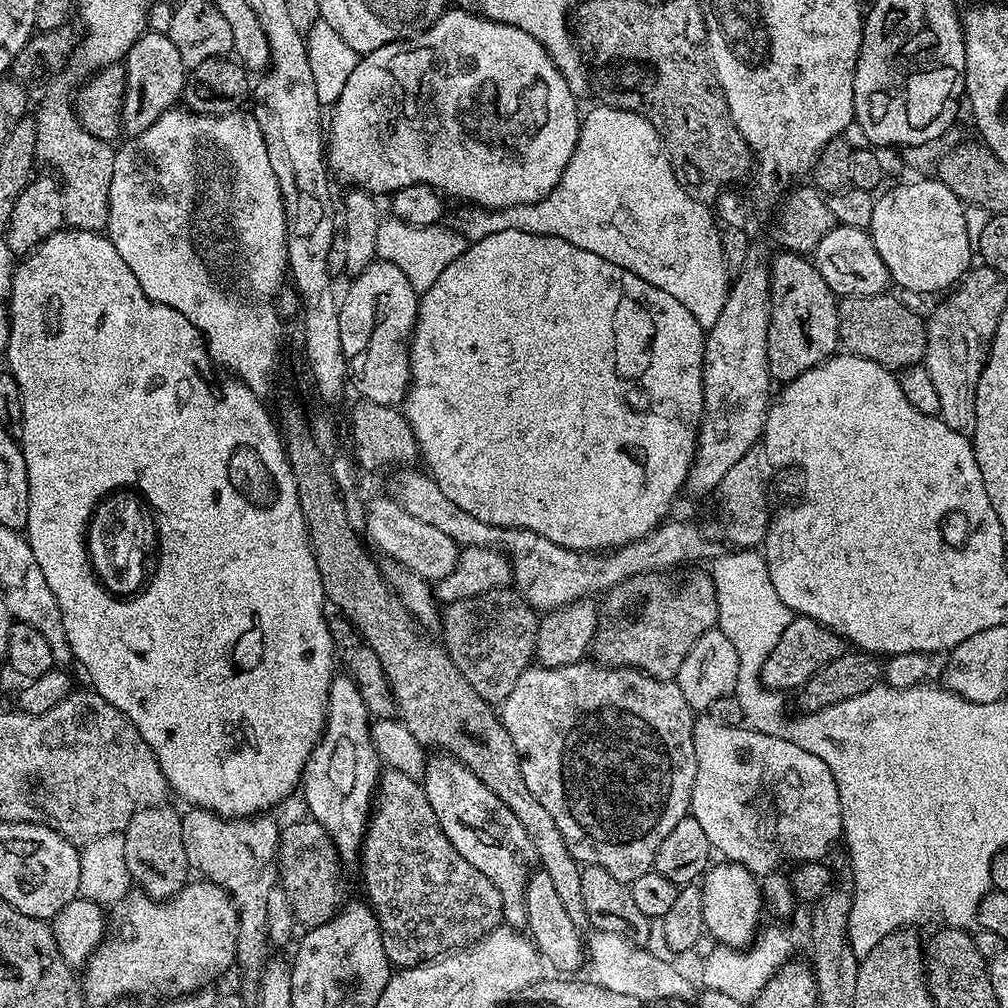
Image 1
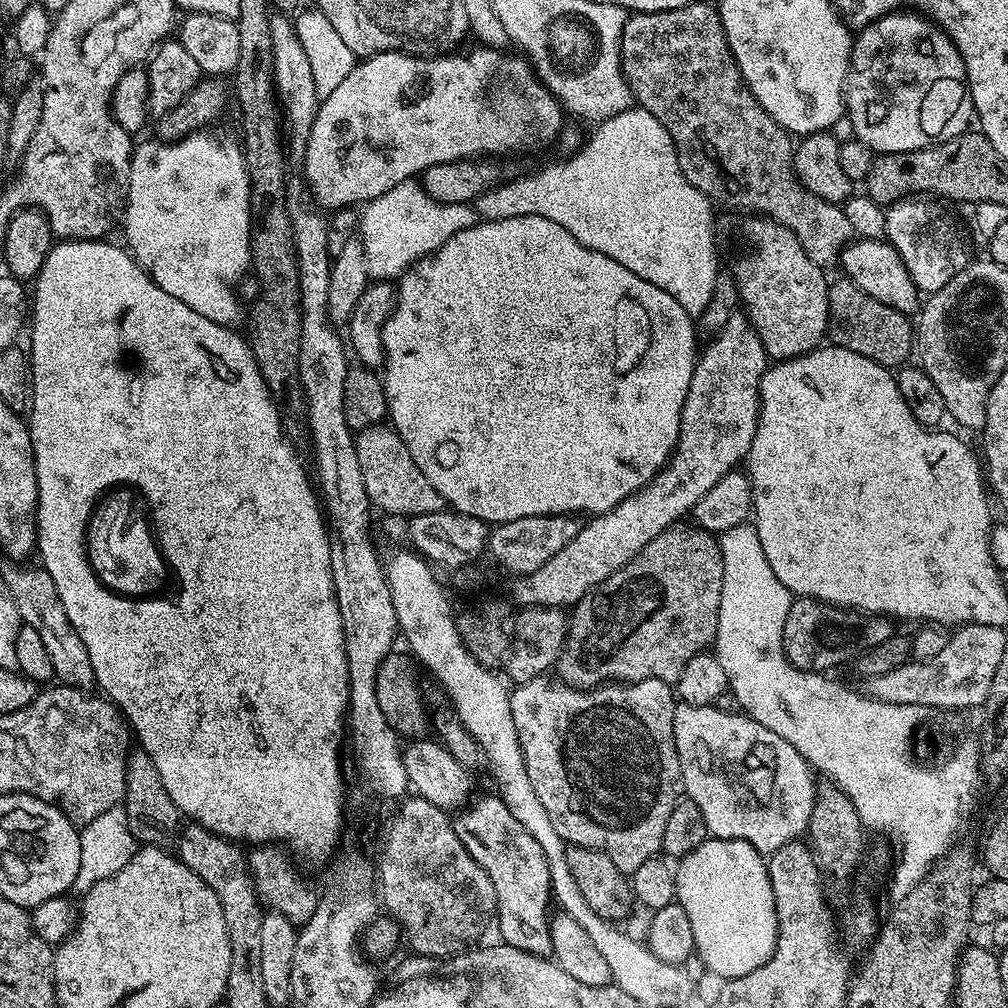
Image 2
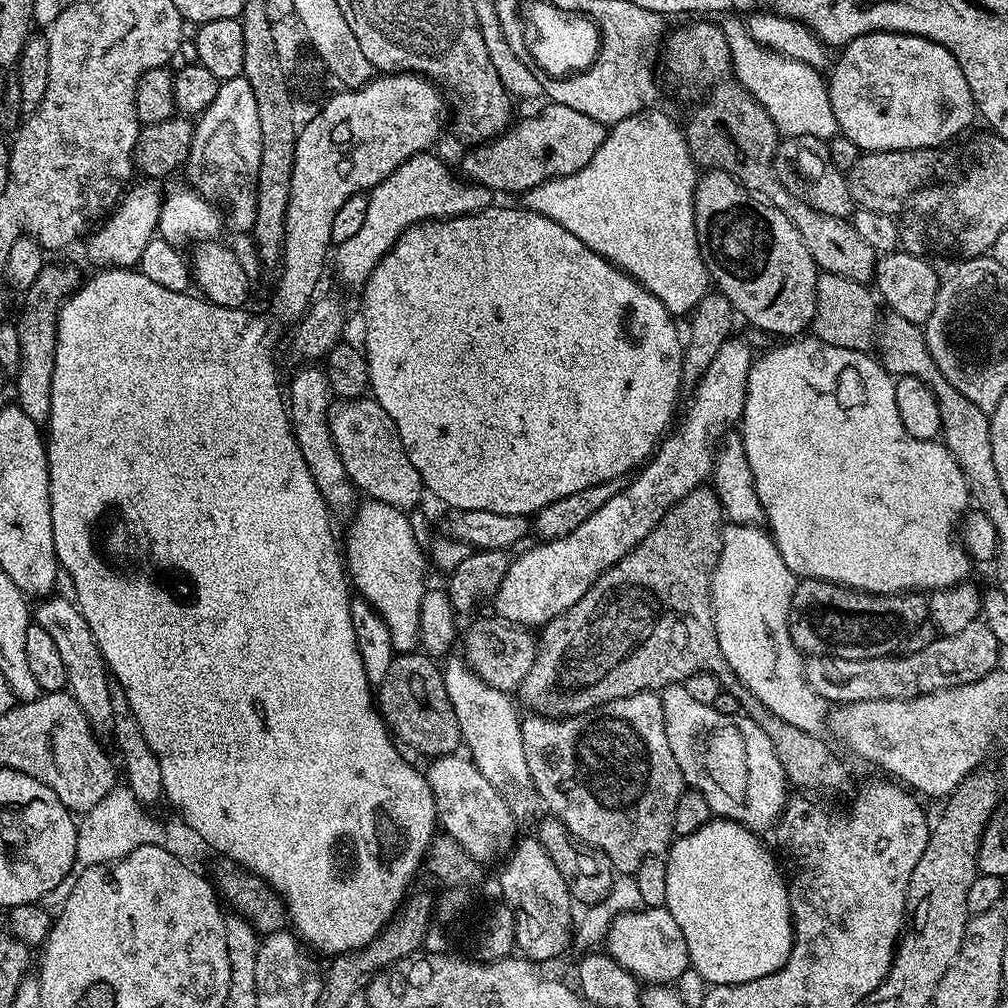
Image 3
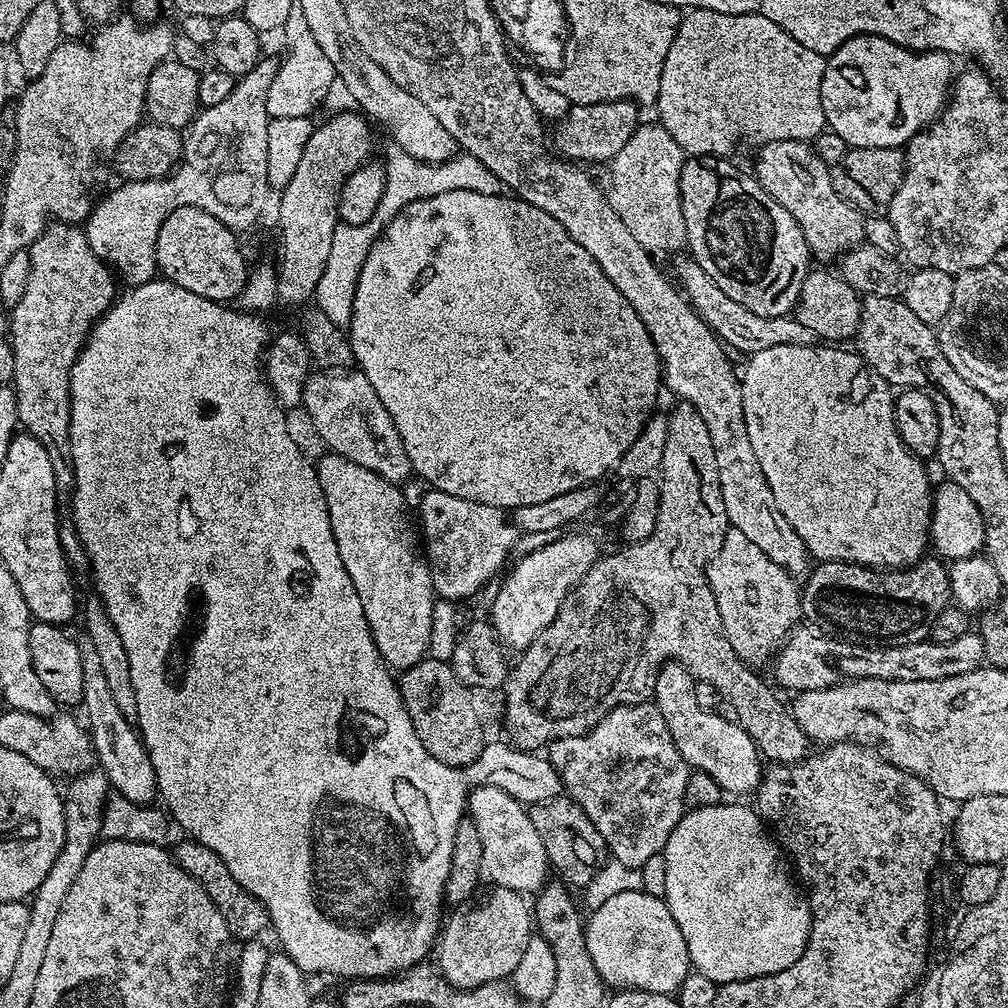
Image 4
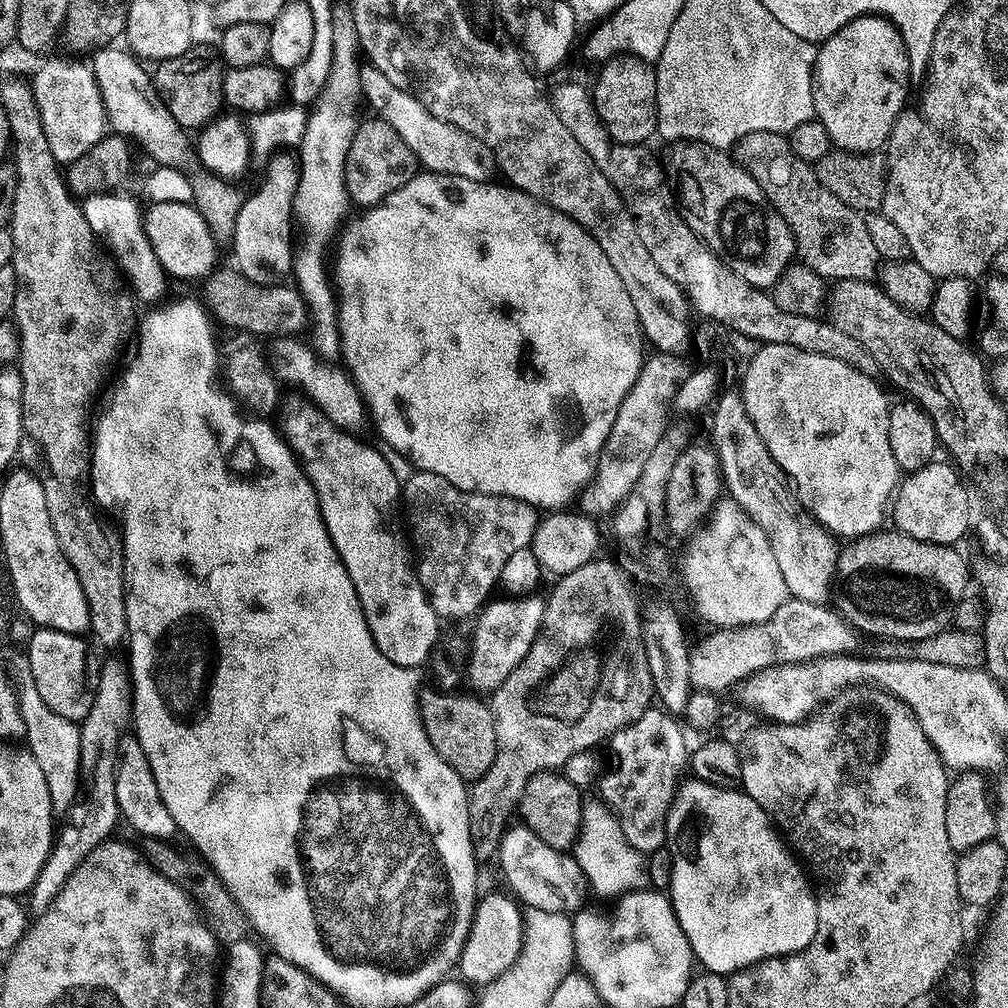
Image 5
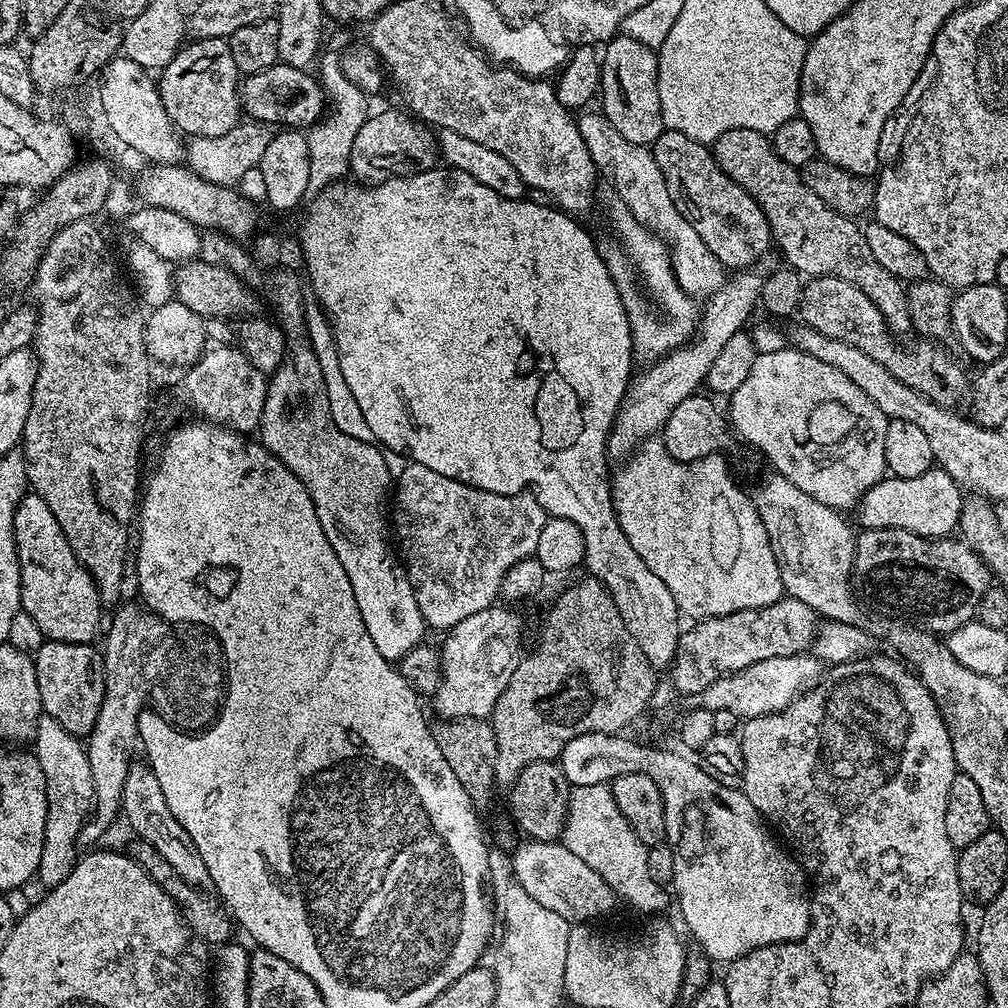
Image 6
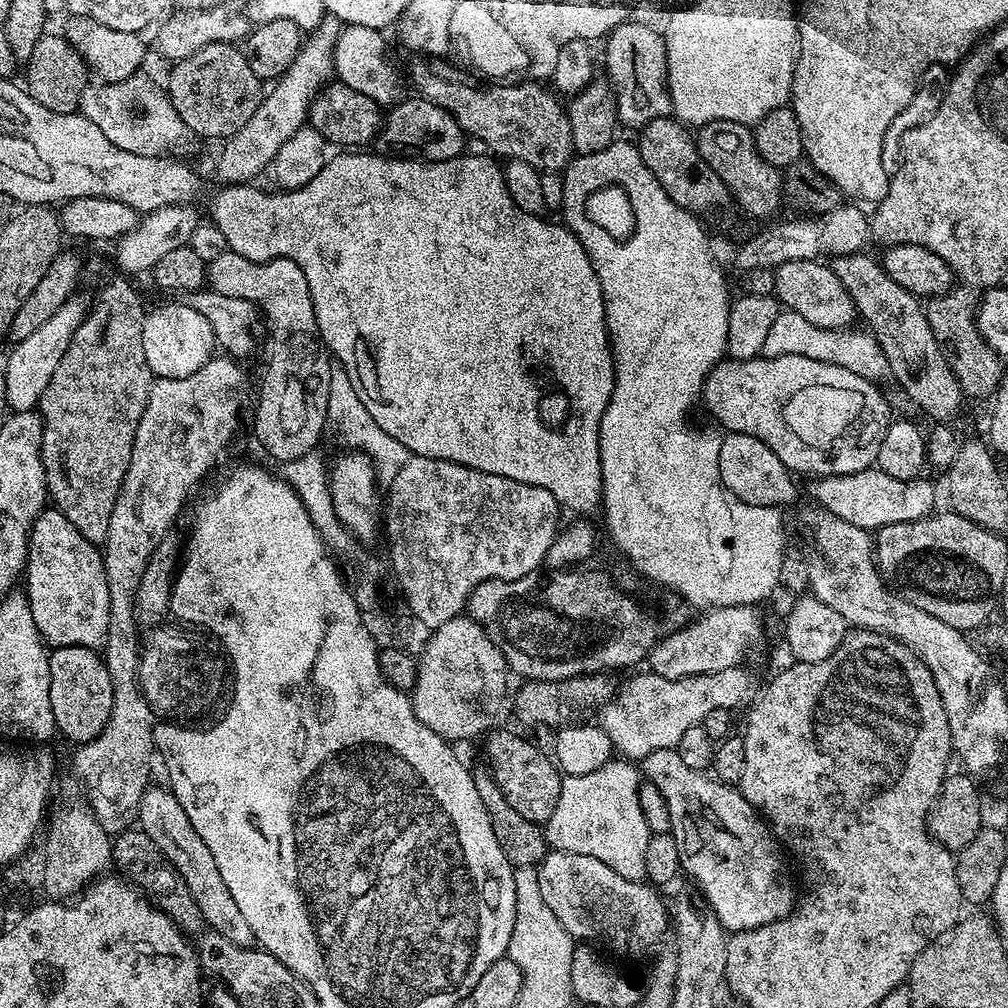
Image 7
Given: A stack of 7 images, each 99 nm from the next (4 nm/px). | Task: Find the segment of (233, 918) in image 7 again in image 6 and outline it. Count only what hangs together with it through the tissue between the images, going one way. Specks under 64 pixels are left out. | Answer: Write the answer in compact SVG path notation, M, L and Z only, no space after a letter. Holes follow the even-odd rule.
M129 763L126 782L122 786L122 809L123 819L128 819L128 824L133 828L135 835L141 840L150 842L178 870L178 874L190 886L204 890L211 885L210 870L206 868L206 862L202 862L202 854L198 854L198 846L194 846L190 834L178 826L178 818L170 814L170 806L166 806L166 798L162 794L162 786L158 783L158 778L154 778L152 769L147 763Z

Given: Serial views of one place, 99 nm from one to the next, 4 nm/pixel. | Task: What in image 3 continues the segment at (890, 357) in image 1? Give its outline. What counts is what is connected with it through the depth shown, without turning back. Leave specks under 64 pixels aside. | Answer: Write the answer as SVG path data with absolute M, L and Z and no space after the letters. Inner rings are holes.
M820 272L816 277L816 313L810 328L816 339L846 350L868 352L877 343L882 312L876 309L877 297L868 284L859 284L838 274Z

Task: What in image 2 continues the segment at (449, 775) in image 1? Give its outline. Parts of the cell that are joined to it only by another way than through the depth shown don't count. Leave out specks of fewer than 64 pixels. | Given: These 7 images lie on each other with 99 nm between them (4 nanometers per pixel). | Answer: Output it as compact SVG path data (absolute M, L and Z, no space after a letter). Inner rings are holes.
M493 794L493 796L484 796L481 800L479 800L479 798L473 799L471 803L459 809L459 811L455 813L452 825L454 826L454 834L458 834L458 838L462 842L462 846L466 846L466 850L470 854L470 858L474 858L474 862L478 862L478 866L482 866L482 870L486 870L486 874L490 874L490 882L494 882L494 894L496 895L496 915L494 920L497 925L500 923L499 939L503 941L503 943L514 946L523 952L529 952L535 956L551 957L552 943L550 942L550 911L548 912L548 904L550 906L553 903L553 895L550 880L550 869L547 866L546 854L542 852L542 847L538 846L538 842L530 836L529 831L522 826L521 822L518 822L517 819L510 814L510 810L508 810L504 805L500 796L496 794Z

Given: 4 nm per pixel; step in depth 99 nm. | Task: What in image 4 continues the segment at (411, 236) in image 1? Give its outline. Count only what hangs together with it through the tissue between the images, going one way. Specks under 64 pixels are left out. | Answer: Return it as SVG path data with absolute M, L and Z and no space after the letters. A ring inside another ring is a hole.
M392 150L384 169L384 193L370 222L362 222L362 226L342 223L336 225L334 242L330 242L330 258L326 258L326 270L322 270L322 278L316 287L315 307L322 309L330 322L347 329L352 323L352 299L356 293L358 278L376 239L407 204L418 202L422 198L434 198L434 194L446 194L448 190L474 190L474 194L491 196L503 196L509 191L506 182L502 182L502 178L498 178L498 174L490 170L490 166L482 166L482 162L478 162L478 158L473 156L457 154L446 162L431 164L418 162L418 158L410 158L410 154L405 152Z

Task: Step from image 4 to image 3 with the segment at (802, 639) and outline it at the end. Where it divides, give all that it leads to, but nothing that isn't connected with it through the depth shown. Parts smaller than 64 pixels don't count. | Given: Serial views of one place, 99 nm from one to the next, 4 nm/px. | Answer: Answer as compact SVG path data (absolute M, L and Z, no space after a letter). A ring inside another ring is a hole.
M983 619L970 622L958 634L941 635L926 650L878 658L847 660L837 656L812 658L804 665L808 685L829 705L839 706L871 700L909 700L947 688L972 684L997 671L1002 645Z

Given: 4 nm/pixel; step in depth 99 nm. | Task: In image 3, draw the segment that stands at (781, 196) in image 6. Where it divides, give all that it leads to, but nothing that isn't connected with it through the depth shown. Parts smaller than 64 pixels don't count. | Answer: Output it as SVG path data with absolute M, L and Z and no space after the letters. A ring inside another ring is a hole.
M784 136L776 148L772 165L782 186L790 190L794 198L827 216L851 217L854 205L847 175L840 172L838 166L834 166L825 141L809 136Z

